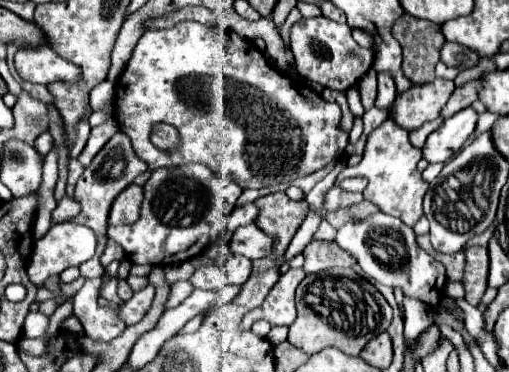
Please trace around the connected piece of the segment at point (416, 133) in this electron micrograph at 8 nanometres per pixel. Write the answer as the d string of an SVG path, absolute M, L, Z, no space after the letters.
M436 118L434 122L428 122L426 126L422 126L422 128L418 128L418 130L412 130L412 132L410 132L410 142L412 142L416 148L422 148L424 142L426 142L426 138L428 138L428 134L434 132L436 128L440 128L442 122L444 122L444 118Z

